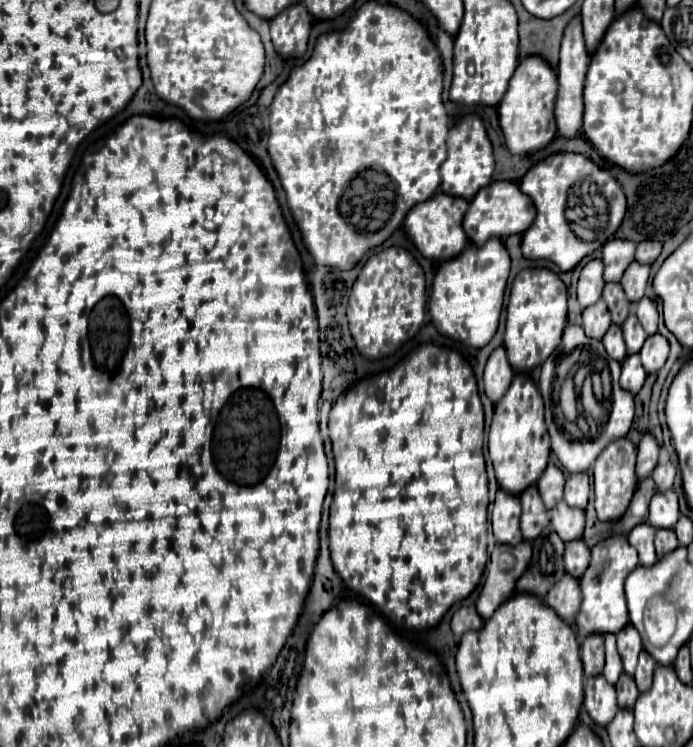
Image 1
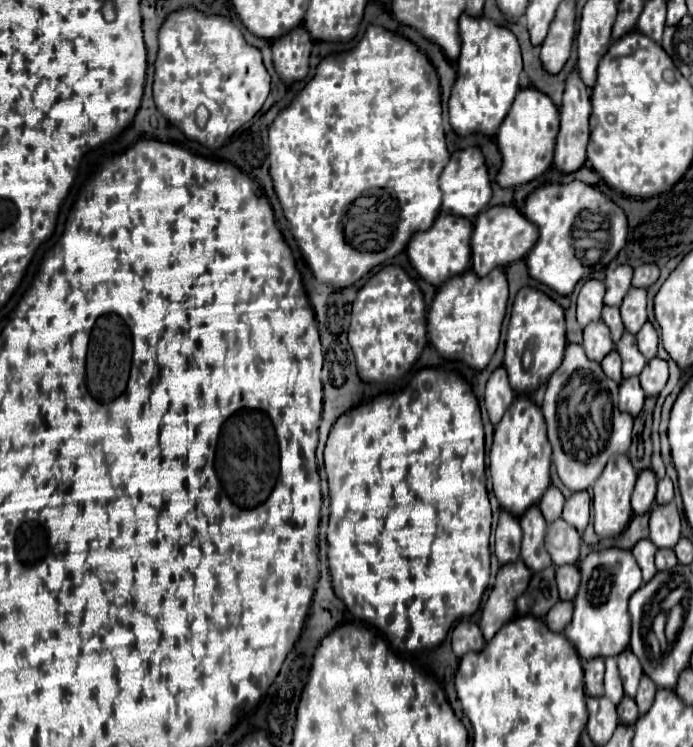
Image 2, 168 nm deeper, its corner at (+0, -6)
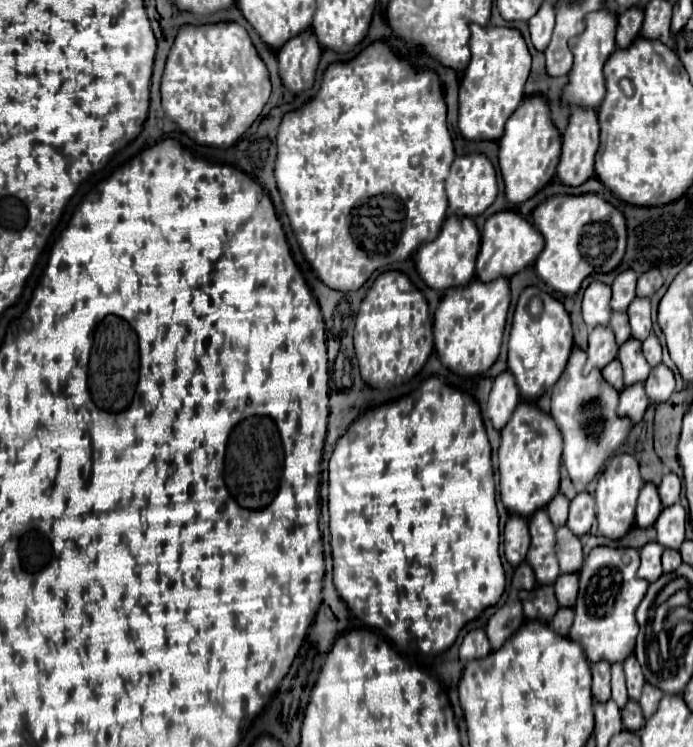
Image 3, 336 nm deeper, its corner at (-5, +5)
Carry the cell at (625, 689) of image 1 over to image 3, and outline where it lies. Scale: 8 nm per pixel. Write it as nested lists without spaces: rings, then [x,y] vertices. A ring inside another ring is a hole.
[[[628,701],[622,707],[622,721],[624,721],[624,729],[640,729],[644,725],[644,717],[642,717],[642,709],[636,701]]]

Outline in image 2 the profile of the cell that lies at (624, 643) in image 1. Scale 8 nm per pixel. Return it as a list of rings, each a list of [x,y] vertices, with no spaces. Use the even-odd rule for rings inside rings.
[[[627,648],[625,652],[621,652],[621,654],[617,656],[617,664],[619,664],[619,674],[621,674],[621,680],[623,680],[625,694],[633,698],[635,692],[637,692],[639,680],[641,680],[641,676],[643,676],[641,666],[639,666],[639,660],[637,660],[637,656]]]

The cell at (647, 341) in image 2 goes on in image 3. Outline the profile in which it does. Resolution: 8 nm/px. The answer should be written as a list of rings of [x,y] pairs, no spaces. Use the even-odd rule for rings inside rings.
[[[650,333],[648,339],[644,339],[642,351],[644,351],[646,361],[648,361],[652,367],[656,367],[656,365],[662,361],[662,345],[660,345],[660,339],[656,337],[656,333]]]

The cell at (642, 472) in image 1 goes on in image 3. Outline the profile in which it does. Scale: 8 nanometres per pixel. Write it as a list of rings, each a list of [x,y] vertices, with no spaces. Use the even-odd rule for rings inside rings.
[[[646,481],[640,489],[638,505],[636,505],[636,525],[638,527],[650,527],[654,525],[656,517],[660,515],[662,503],[658,495],[658,487],[652,481]]]

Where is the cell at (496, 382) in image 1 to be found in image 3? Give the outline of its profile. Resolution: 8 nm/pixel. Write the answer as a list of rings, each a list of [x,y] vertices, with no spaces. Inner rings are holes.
[[[502,371],[492,383],[488,399],[488,417],[494,429],[502,429],[508,423],[508,417],[512,415],[512,409],[518,405],[518,401],[520,391],[514,381],[514,375],[510,371]]]

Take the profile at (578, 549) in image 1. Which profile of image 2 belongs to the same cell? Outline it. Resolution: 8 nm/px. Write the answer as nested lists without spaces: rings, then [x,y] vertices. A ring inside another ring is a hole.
[[[561,566],[555,570],[557,576],[557,590],[561,600],[573,600],[579,588],[579,570],[577,566]]]

